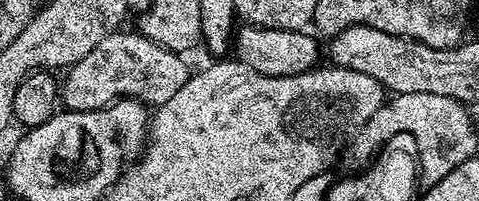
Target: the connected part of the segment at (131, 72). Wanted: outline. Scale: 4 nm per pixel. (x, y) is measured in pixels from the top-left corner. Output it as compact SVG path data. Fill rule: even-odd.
M116 32L105 36L85 60L73 64L66 71L67 79L61 82L61 102L68 110L100 110L106 106L111 106L120 98L134 98L136 102L146 104L151 108L158 108L165 105L170 98L177 96L181 88L186 84L189 77L187 70L187 58L182 54L174 54L169 48L149 40L144 34L132 32L123 34Z

